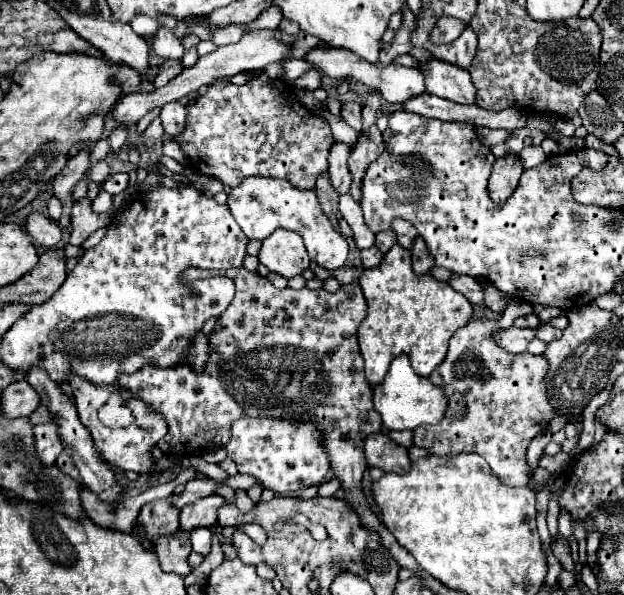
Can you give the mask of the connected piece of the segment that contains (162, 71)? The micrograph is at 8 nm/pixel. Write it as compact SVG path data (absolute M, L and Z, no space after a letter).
M165 60L165 62L159 66L157 74L155 74L155 88L165 86L165 84L167 84L171 78L175 78L181 70L183 70L181 60Z

